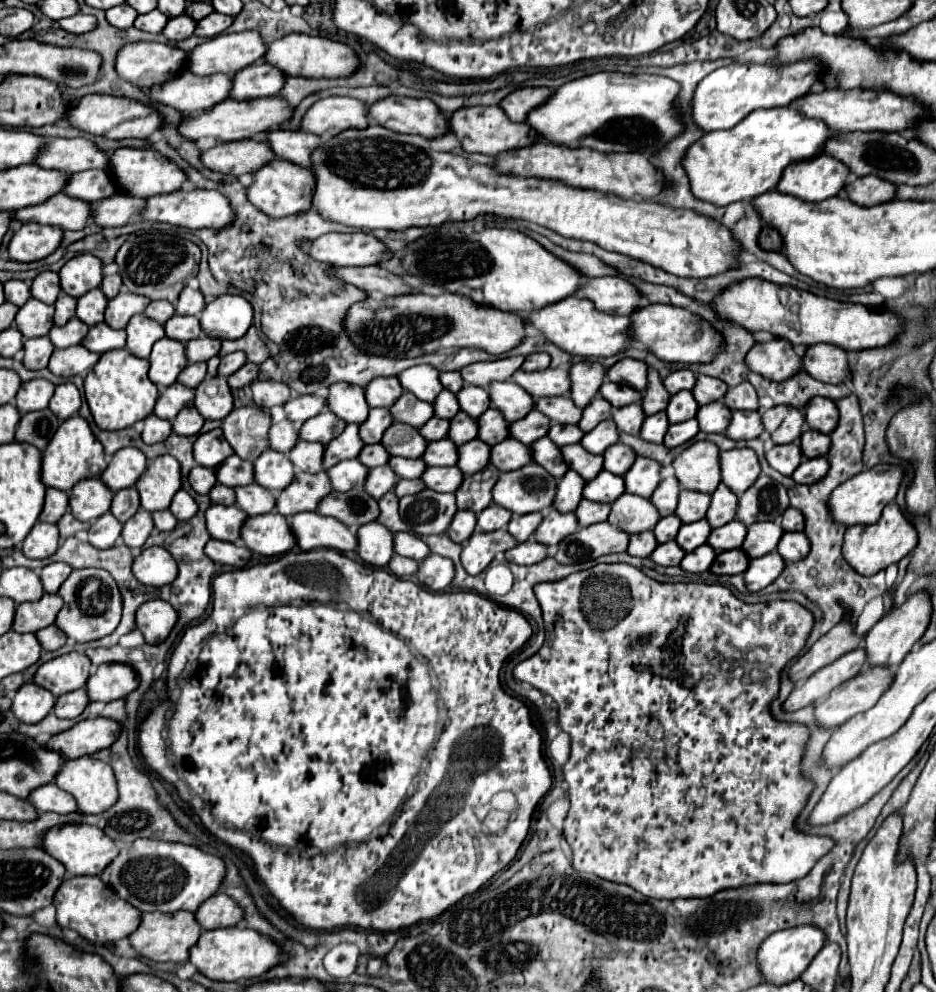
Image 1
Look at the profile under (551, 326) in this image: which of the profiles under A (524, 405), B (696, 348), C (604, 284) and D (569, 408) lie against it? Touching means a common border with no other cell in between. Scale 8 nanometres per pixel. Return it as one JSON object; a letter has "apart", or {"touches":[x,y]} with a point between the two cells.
{"A":"apart","B":{"touches":[628,328]},"C":{"touches":[599,310]},"D":"apart"}

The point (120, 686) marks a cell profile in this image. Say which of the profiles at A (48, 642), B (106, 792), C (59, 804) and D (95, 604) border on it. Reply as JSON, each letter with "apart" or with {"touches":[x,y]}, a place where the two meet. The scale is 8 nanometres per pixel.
{"A":"apart","B":"apart","C":"apart","D":"apart"}

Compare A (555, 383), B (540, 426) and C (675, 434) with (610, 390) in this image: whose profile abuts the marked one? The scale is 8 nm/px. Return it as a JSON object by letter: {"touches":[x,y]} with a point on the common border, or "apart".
{"A":"apart","B":"apart","C":"apart"}

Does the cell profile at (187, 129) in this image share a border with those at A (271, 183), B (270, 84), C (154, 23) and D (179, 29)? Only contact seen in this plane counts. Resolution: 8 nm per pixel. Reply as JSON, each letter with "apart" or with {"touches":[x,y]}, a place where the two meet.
{"A":"apart","B":{"touches":[252,98]},"C":"apart","D":"apart"}

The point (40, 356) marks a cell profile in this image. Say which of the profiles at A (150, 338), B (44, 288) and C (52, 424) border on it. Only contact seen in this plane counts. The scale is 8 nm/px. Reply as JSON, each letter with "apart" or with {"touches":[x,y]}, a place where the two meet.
{"A":"apart","B":"apart","C":"apart"}

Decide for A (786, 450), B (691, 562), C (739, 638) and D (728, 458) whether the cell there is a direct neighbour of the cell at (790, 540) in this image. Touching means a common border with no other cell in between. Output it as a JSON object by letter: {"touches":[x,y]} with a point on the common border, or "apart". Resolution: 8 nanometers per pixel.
{"A":"apart","B":"apart","C":"apart","D":"apart"}

